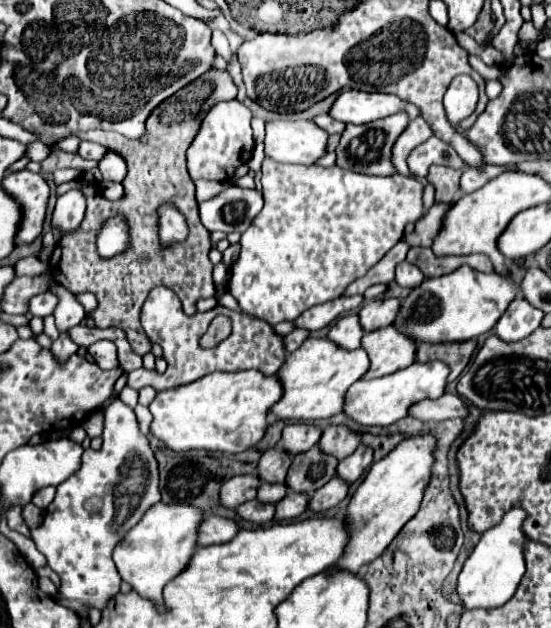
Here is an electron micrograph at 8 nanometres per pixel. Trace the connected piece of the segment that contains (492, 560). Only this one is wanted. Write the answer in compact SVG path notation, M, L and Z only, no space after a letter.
M513 507L503 515L503 519L489 531L481 535L481 541L467 557L463 571L459 575L457 591L463 599L463 607L501 607L515 591L525 575L525 557L523 543L527 541L523 533L523 521L527 519L527 511L523 507Z

